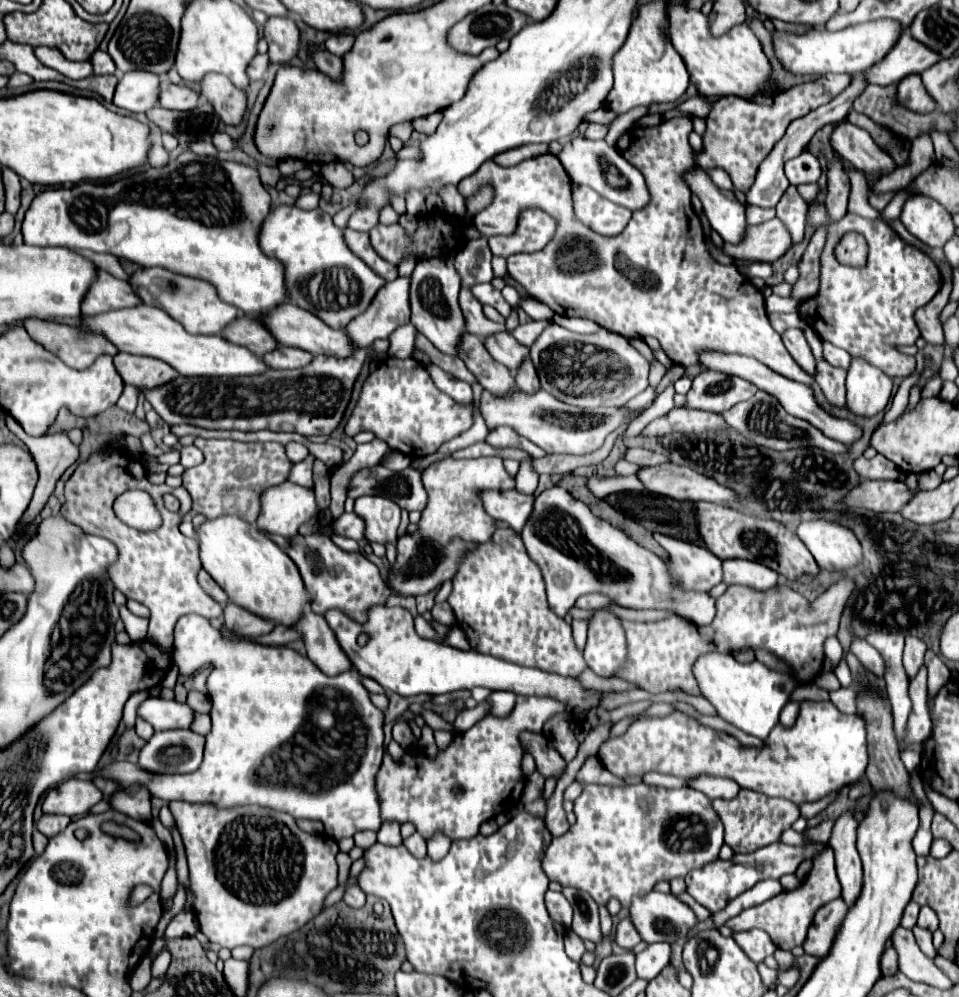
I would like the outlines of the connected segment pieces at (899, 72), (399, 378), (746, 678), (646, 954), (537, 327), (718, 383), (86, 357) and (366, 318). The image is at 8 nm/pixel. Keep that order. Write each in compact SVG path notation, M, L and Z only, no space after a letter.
M906 28L898 44L886 54L886 58L868 70L870 84L896 84L908 74L922 74L926 68L934 66L942 56L936 56L930 48L924 48L918 40L912 38Z
M386 358L364 382L362 390L360 390L360 398L350 414L350 418L346 420L344 432L348 436L358 434L362 430L370 430L376 438L388 442L388 446L396 452L402 452L406 456L412 458L422 458L428 454L434 454L444 442L452 440L454 436L466 432L470 426L474 424L474 406L460 406L458 402L454 402L448 394L440 392L434 384L430 374L426 372L424 364L420 364L414 358L406 358L406 360L398 360L398 358Z
M708 652L700 656L694 664L694 678L698 682L700 694L716 708L718 716L736 728L764 740L770 730L778 724L780 710L788 702L792 690L796 688L796 680L792 676L770 670L758 660L750 664L740 664L732 654Z
M656 942L648 944L646 950L636 954L636 972L638 978L654 980L658 972L670 962L670 944L668 942Z
M532 320L532 322L526 322L526 324L520 324L514 332L512 332L512 336L520 342L520 344L524 344L524 346L532 346L534 342L536 342L536 338L540 336L540 332L546 328L546 326L550 326L552 322L550 320L544 320L544 322L536 322L536 320Z
M702 370L692 382L688 398L688 408L708 410L708 412L724 412L738 402L744 402L754 396L758 388L742 378L728 376L714 370Z
M30 318L24 320L24 328L38 344L48 348L48 352L56 354L64 364L76 370L88 368L102 354L110 356L116 354L116 346L110 344L106 338L94 334L82 334L78 326L66 326Z
M402 278L402 284L386 282L368 310L344 328L356 350L368 348L378 338L388 338L398 326L410 322L408 288L408 278Z

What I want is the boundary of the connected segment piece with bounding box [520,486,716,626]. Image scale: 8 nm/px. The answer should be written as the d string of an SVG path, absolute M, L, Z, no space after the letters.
M554 486L554 494L540 494L534 498L532 516L520 530L520 538L524 540L528 556L540 564L552 612L564 618L578 596L600 592L624 608L672 610L698 626L708 626L714 620L716 600L712 596L706 592L684 592L672 588L666 564L656 554L638 546L606 520L600 520L600 526L596 524L598 520L590 508L580 500L574 500L560 486Z

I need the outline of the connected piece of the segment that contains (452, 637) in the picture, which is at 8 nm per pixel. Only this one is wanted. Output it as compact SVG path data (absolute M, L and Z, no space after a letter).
M454 628L450 634L448 634L448 644L450 646L456 646L460 650L470 650L470 644L468 644L468 638L464 636L464 632L460 628Z

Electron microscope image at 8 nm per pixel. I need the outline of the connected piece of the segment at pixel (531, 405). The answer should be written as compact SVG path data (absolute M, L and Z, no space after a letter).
M518 388L512 390L508 396L492 396L490 392L482 390L482 398L480 398L480 408L478 410L480 410L480 416L484 418L488 430L494 430L498 426L510 426L520 436L524 436L530 442L534 442L536 446L540 446L546 454L588 454L588 452L594 452L594 450L598 450L604 444L604 438L622 424L624 416L632 414L632 412L626 412L622 408L584 410L584 408L576 408L576 406L564 404L564 402L556 400L552 394L548 394L544 390L540 390L536 394L526 394L526 392L520 392Z

